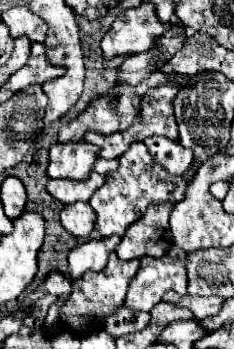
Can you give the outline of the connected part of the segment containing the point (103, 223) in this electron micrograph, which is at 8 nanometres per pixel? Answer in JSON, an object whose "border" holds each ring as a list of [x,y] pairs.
{"border":[[[134,142],[130,148],[118,158],[120,166],[106,174],[104,186],[100,186],[90,198],[90,206],[96,212],[96,230],[102,236],[124,236],[124,232],[146,212],[150,204],[158,202],[180,202],[186,196],[186,178],[170,174],[164,166],[154,162],[144,142]]]}

